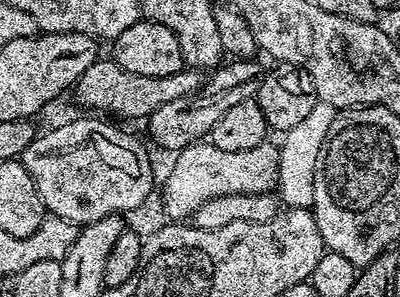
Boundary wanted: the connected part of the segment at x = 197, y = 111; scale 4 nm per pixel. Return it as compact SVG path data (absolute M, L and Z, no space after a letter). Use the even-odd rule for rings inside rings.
M231 59L209 73L202 87L191 96L176 98L176 102L168 102L160 106L148 118L150 136L162 148L167 148L170 154L177 154L189 144L197 144L203 138L209 137L210 128L216 126L220 114L236 106L236 102L244 102L257 97L258 87L264 75L264 68L257 64L257 59Z

